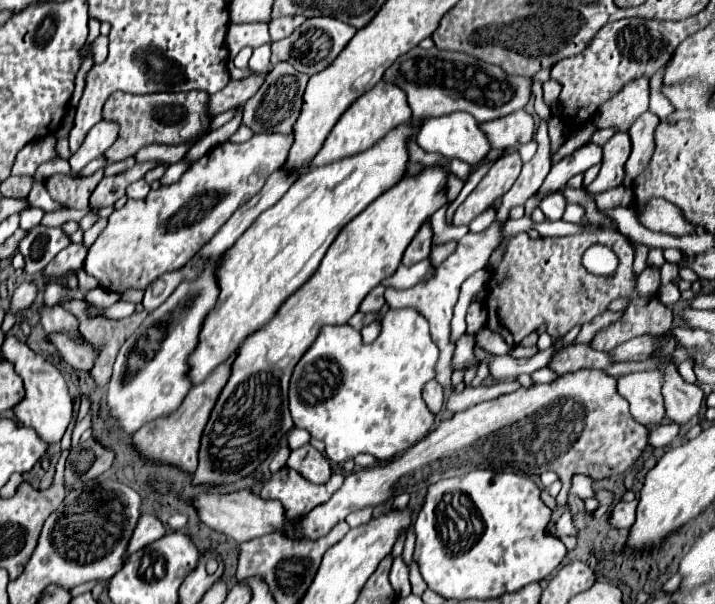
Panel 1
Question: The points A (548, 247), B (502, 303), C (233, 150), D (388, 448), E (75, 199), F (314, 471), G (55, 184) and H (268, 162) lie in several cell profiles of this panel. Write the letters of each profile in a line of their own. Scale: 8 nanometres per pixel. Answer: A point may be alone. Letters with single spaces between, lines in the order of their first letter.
A B
C H
D
E G
F

